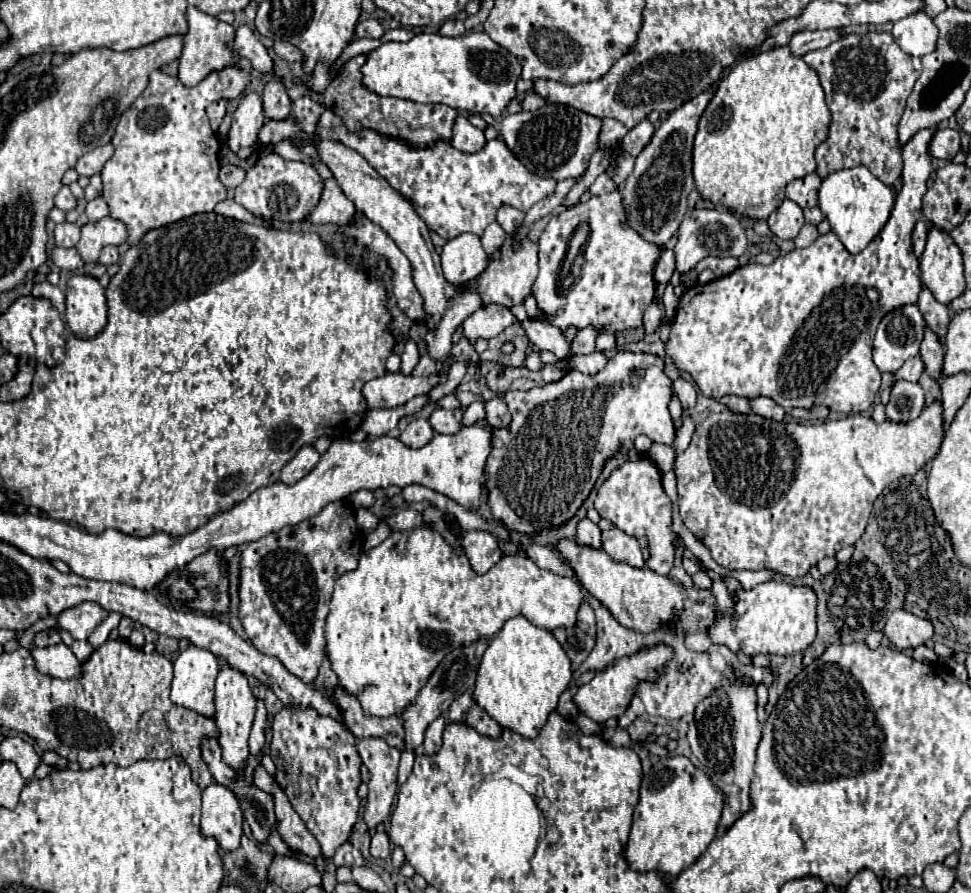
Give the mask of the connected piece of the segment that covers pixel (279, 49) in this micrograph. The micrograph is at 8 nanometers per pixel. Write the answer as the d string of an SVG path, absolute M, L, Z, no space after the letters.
M286 41L274 43L274 51L278 57L282 57L286 61L302 61L304 59L304 57L300 57L300 49L296 49L296 45L286 43Z

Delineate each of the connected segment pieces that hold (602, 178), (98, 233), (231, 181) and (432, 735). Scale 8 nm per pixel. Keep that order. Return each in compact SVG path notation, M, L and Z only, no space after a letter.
M608 173L598 175L598 179L592 183L590 187L590 195L602 195L602 193L610 193L616 189L616 183L612 181L612 177Z
M104 217L96 223L86 223L82 227L82 237L80 237L80 243L76 245L76 249L82 255L84 263L94 263L94 261L98 261L102 247L122 245L126 239L128 239L126 225L112 217Z
M222 165L218 179L224 187L238 187L244 181L244 175L246 173L236 165Z
M440 715L434 723L430 723L430 727L426 729L426 739L424 739L424 753L432 755L440 749L442 745L442 731L446 727L446 717Z

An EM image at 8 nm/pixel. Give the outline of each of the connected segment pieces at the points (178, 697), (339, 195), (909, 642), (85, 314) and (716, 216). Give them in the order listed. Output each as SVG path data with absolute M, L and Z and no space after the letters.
M190 645L174 661L174 681L170 699L176 705L214 717L214 681L218 675L218 659L200 647Z
M334 179L324 181L324 191L320 197L320 203L312 217L308 217L312 223L338 223L338 225L348 225L356 221L358 209L348 197L344 197L344 191L340 185L336 185Z
M898 609L888 617L884 633L896 649L908 649L908 647L914 649L926 643L934 635L934 627L928 619L922 619L922 617L916 617L914 613Z
M74 275L68 279L66 323L78 339L92 339L106 327L106 295L94 277Z
M688 209L684 221L678 229L678 243L674 247L676 253L676 269L680 275L692 271L698 261L704 257L742 257L748 249L746 231L740 225L738 217L728 211L706 211L706 209Z

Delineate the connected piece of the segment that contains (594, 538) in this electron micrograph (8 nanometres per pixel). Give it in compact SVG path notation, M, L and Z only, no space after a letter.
M584 517L584 519L580 519L580 523L578 523L578 529L576 529L576 541L578 543L582 543L582 545L588 545L588 547L594 547L594 549L600 549L600 529L588 519L588 517Z

